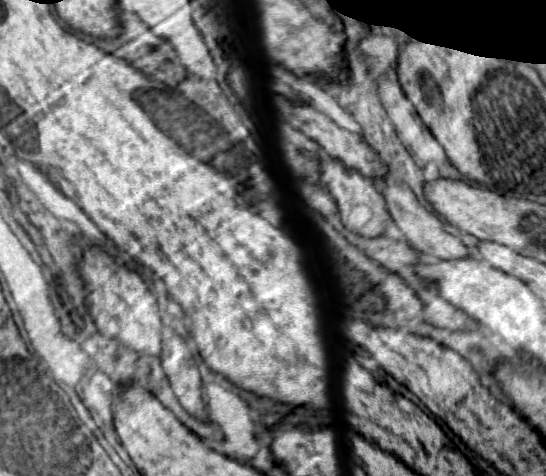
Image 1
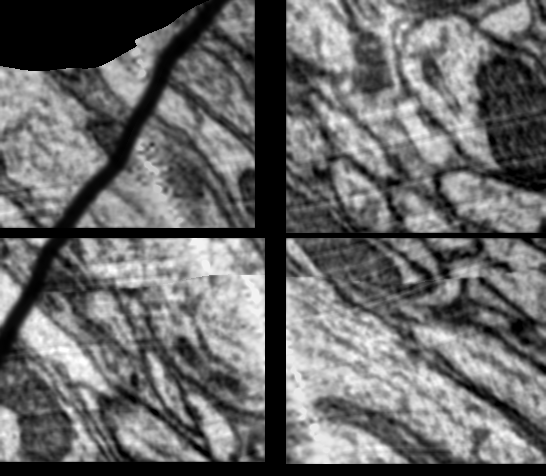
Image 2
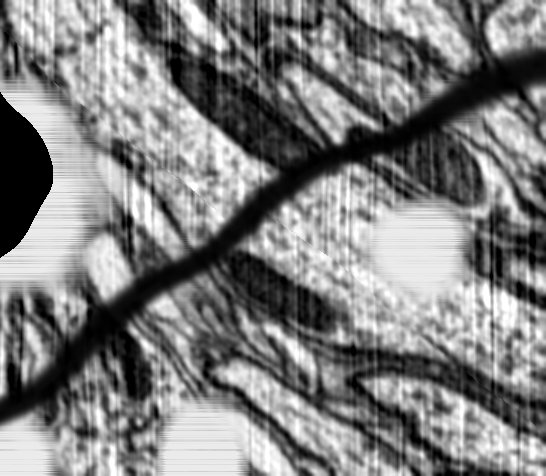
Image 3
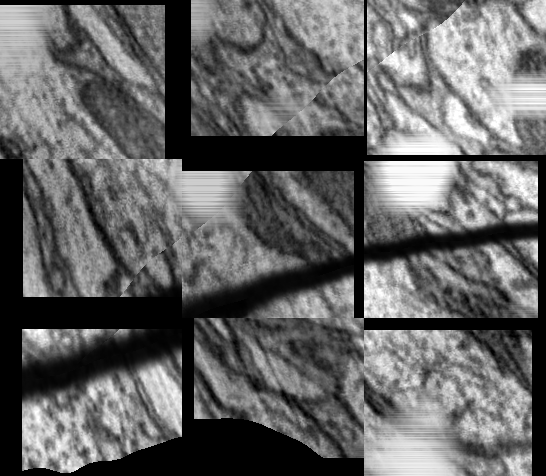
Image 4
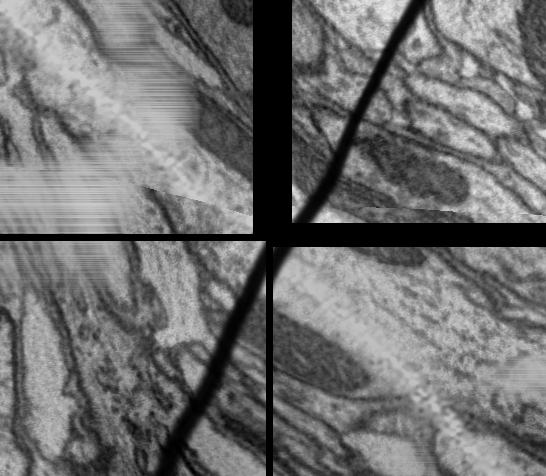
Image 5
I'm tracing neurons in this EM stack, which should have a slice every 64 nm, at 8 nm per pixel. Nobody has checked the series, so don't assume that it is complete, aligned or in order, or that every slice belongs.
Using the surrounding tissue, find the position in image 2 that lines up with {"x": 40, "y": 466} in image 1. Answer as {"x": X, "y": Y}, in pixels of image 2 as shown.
{"x": 21, "y": 445}

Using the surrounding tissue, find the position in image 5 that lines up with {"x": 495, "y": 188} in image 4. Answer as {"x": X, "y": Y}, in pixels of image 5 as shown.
{"x": 526, "y": 118}

